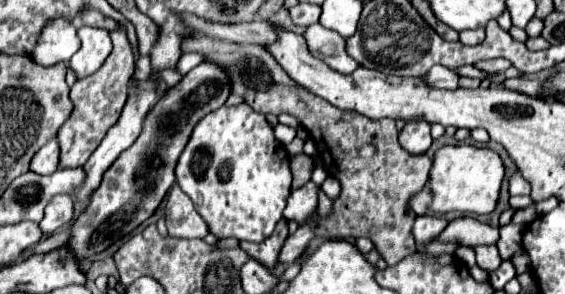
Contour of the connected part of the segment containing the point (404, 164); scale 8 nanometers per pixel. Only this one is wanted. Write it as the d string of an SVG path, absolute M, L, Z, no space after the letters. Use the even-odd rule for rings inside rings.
M190 37L182 43L184 53L198 51L210 61L226 67L232 77L232 93L244 97L244 101L258 113L290 113L302 127L310 133L318 145L318 155L324 163L328 175L338 177L342 183L340 195L332 201L332 213L326 219L318 219L316 211L304 221L304 225L314 225L314 235L318 239L358 239L368 237L374 249L388 265L400 263L404 257L414 253L412 225L416 215L406 207L410 195L418 193L426 185L426 175L430 171L428 155L410 155L398 143L398 129L392 119L372 121L364 115L354 115L352 111L338 111L330 107L324 99L318 99L302 85L298 85L290 75L274 61L270 51L258 45L238 45L226 41L212 41L208 37ZM364 143L372 143L376 153L372 159L362 159L358 155Z

